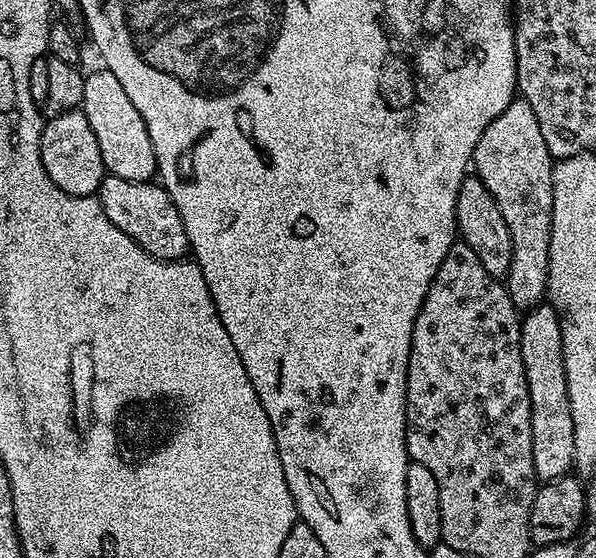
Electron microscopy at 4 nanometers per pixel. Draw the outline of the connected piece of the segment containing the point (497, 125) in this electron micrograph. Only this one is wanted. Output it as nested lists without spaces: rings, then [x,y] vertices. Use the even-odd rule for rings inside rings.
[[[514,98],[507,110],[503,110],[503,114],[499,114],[499,118],[495,118],[487,130],[483,130],[483,138],[479,138],[473,151],[472,171],[483,182],[483,186],[491,190],[491,198],[495,198],[499,214],[503,214],[503,222],[507,222],[511,230],[513,261],[509,267],[507,287],[513,305],[518,310],[528,310],[542,303],[549,290],[554,163],[553,155],[547,150],[547,142],[543,142],[543,130],[539,130],[539,118],[535,118],[535,110],[531,110],[527,101],[520,98]]]

